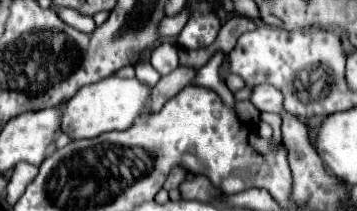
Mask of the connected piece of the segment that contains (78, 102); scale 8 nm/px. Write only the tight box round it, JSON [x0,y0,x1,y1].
[63,77,151,139]

